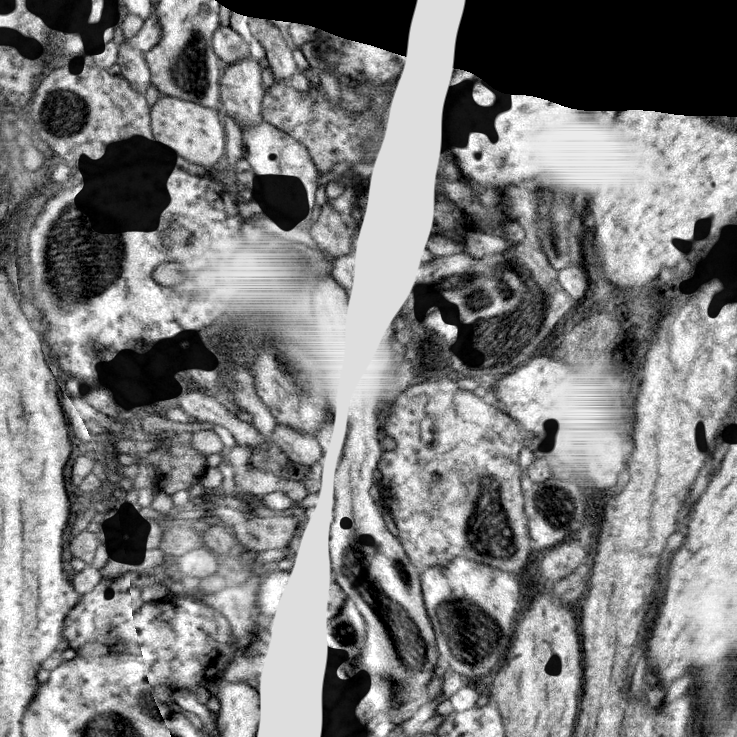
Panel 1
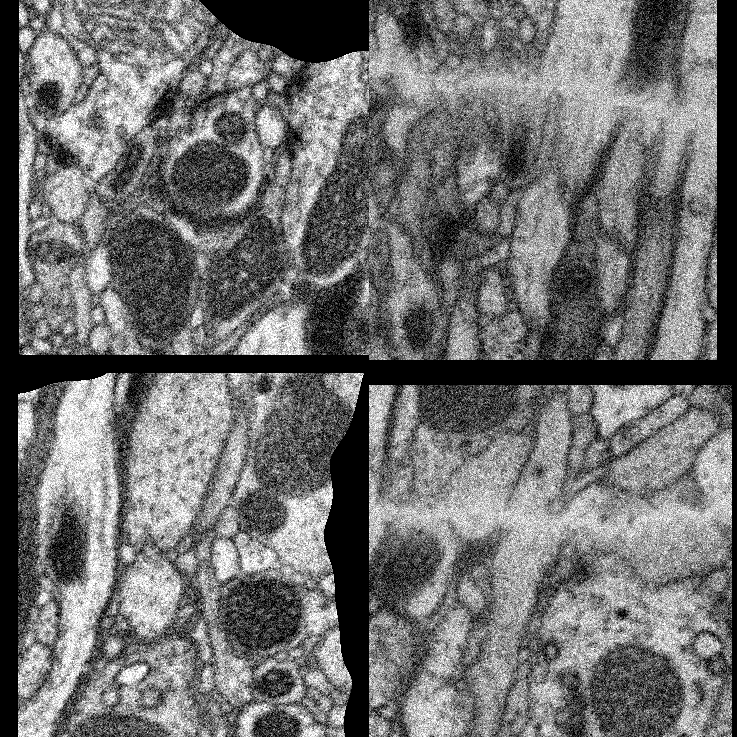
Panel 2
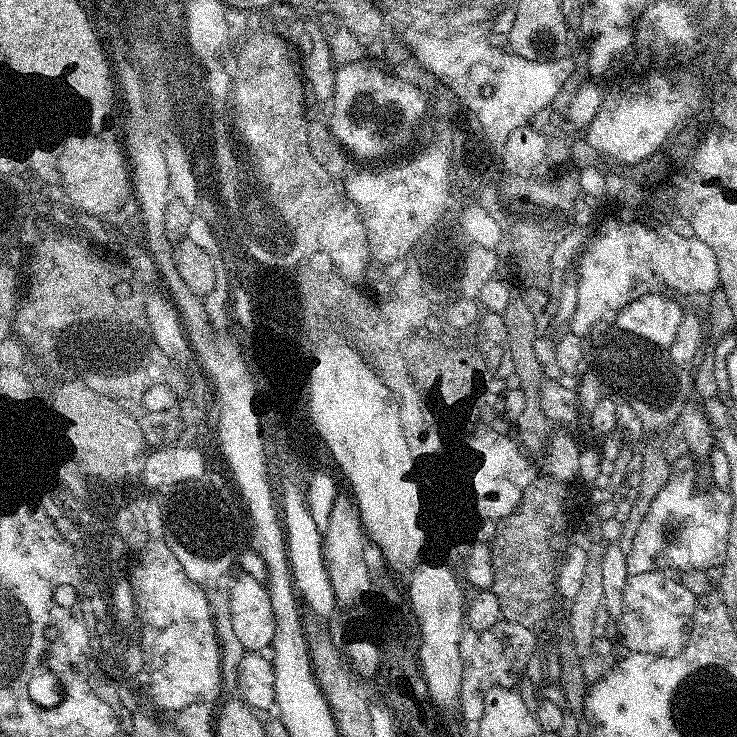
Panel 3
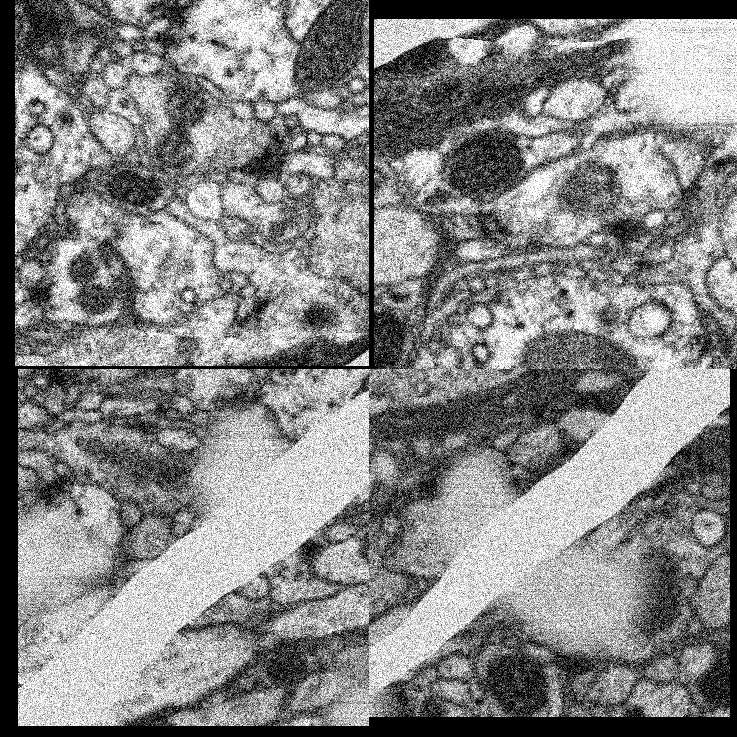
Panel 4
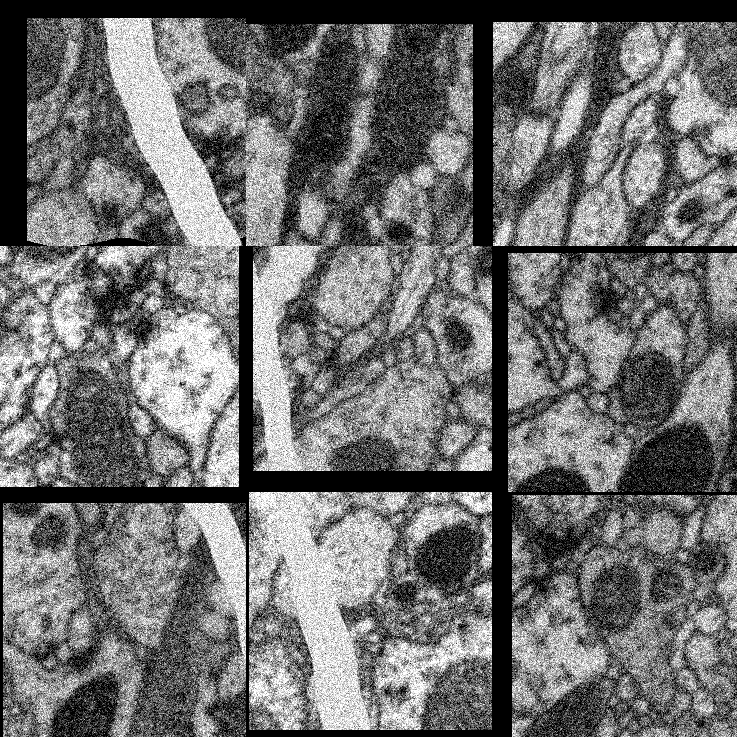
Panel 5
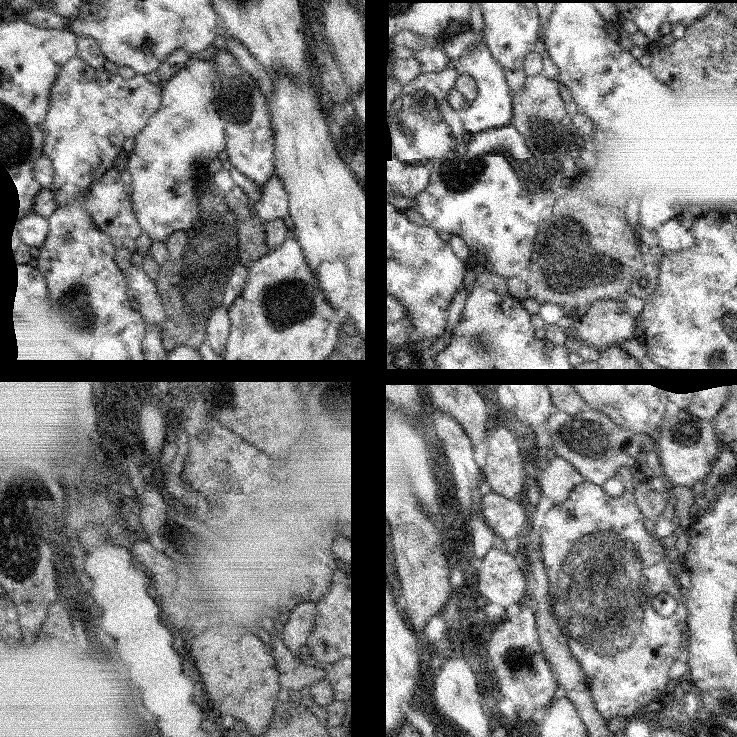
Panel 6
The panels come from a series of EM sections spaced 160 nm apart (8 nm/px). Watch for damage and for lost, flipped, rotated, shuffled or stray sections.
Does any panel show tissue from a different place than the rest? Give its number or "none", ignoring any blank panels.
1

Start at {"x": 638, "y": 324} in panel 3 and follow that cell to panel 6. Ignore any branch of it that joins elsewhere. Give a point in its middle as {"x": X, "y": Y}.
{"x": 493, "y": 107}

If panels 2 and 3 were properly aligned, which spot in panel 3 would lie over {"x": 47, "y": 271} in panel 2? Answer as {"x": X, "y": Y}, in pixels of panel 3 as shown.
{"x": 554, "y": 235}

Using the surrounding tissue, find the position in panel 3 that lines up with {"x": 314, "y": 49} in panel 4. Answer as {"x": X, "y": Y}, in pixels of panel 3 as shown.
{"x": 618, "y": 338}

